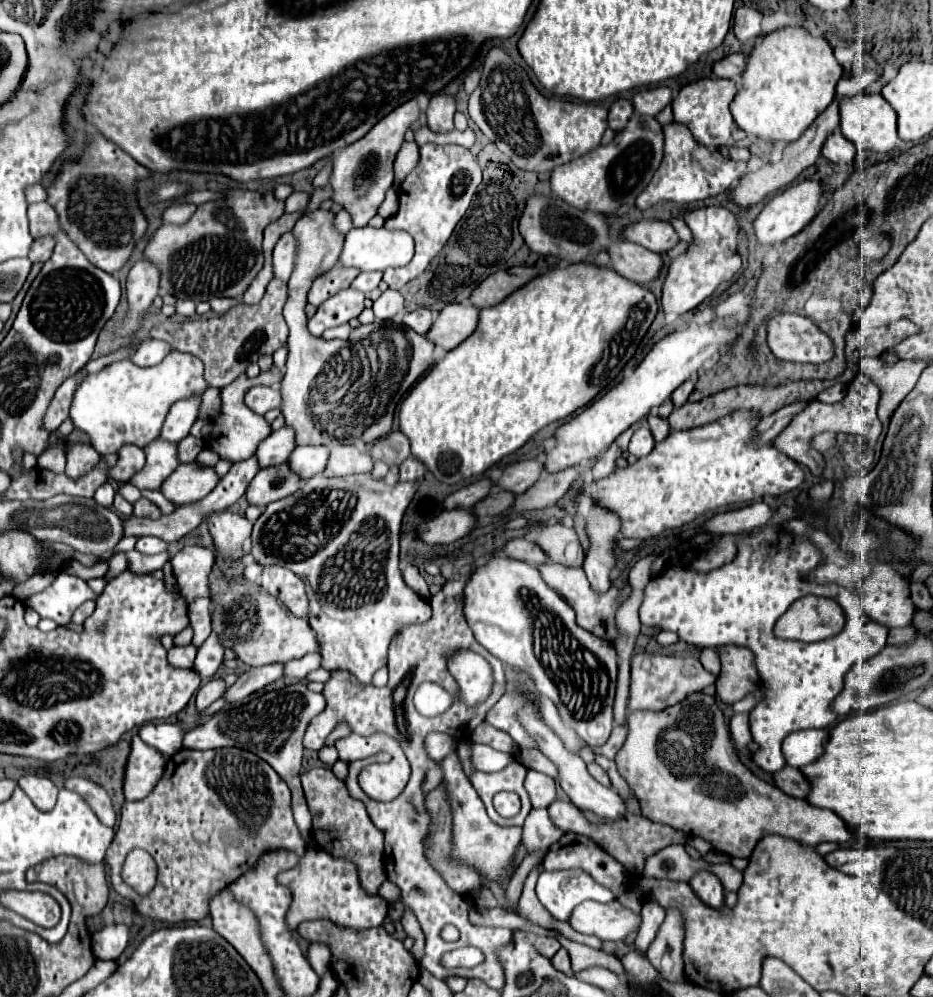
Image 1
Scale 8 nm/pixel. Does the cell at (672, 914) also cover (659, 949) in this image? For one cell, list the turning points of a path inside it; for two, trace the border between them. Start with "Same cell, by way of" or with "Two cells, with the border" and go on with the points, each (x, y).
Same cell, by way of (661, 944)

